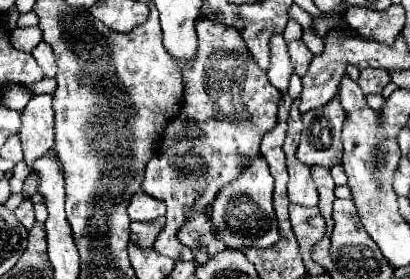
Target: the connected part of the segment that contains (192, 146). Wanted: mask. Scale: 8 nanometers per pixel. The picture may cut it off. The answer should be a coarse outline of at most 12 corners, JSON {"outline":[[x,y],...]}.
{"outline":[[196,21],[180,67],[178,135],[142,189],[168,207],[154,249],[178,241],[278,123],[280,93],[240,33]]}

